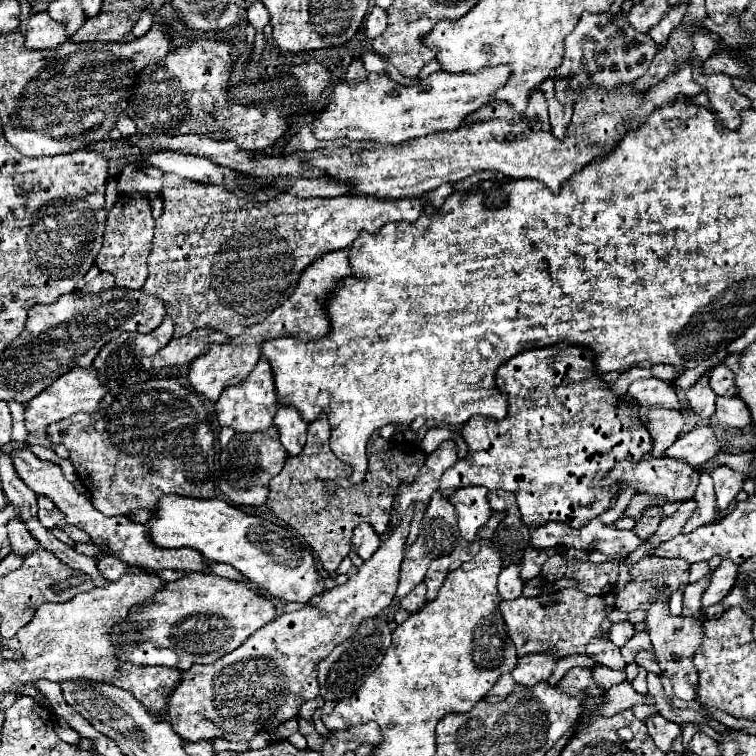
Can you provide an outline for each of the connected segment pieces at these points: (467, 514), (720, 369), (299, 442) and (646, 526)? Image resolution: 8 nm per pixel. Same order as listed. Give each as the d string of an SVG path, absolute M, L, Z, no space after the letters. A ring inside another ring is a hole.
M461 487L449 497L457 511L461 537L467 541L473 541L477 529L491 517L487 493L485 487Z
M723 363L711 369L709 383L711 383L711 387L713 387L713 391L717 395L721 395L721 397L737 397L737 387L735 387L735 381L733 381L733 373Z
M279 407L273 423L277 425L279 435L281 435L281 443L285 449L289 449L289 455L299 455L305 445L307 421L303 421L303 417L299 417L297 409Z
M657 507L647 509L647 511L645 511L645 515L641 517L641 521L637 521L637 525L635 525L635 529L633 529L633 531L635 531L635 535L637 535L637 537L641 537L641 539L649 539L649 537L657 531L657 527L659 527L661 519L663 519L661 509L657 509Z

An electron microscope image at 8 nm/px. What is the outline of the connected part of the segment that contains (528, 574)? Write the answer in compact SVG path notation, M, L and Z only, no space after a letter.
M543 549L543 551L535 551L531 555L527 555L523 561L521 561L521 579L523 581L529 581L533 577L539 577L541 575L541 569L543 569L543 563L549 559L549 555L555 553L555 549Z

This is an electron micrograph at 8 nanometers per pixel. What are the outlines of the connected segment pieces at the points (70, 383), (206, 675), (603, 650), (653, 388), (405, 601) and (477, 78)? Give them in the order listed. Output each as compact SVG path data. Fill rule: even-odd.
M75 367L75 369L67 371L65 375L61 375L55 383L51 383L33 401L29 401L29 407L25 409L25 427L29 431L35 431L35 429L51 425L55 421L67 419L67 417L71 417L73 413L79 413L79 411L93 413L99 407L99 401L103 399L105 393L107 393L107 389L99 381L99 375L93 367Z
M405 513L405 521L387 537L383 537L379 549L373 553L371 559L363 561L363 565L357 569L357 575L353 575L345 585L337 585L323 595L313 597L307 607L295 613L283 613L275 621L267 623L265 627L257 629L239 649L233 653L217 659L211 665L193 665L189 671L183 673L183 681L177 685L173 695L169 697L169 717L173 731L187 739L187 741L201 741L201 739L229 739L229 741L251 741L251 737L259 731L269 731L279 727L281 723L293 719L299 715L299 707L319 695L319 681L317 681L317 665L321 659L325 659L335 645L349 639L359 623L367 617L377 617L385 607L391 605L401 561L403 561L403 549L409 533L409 521L413 519L413 513Z
M597 637L597 639L589 641L585 655L593 657L597 663L601 663L601 665L605 665L609 669L621 669L623 671L625 665L627 665L623 655L621 655L621 651L619 651L619 647L613 645L605 637Z
M637 379L631 383L629 387L629 395L635 397L637 403L641 403L643 407L665 407L665 409L677 409L677 411L685 411L687 407L683 405L683 401L679 399L679 395L675 393L675 389L671 387L669 381L661 381L661 379Z
M423 583L417 585L411 593L407 593L405 597L401 597L399 603L401 603L403 609L407 609L407 611L411 611L411 613L419 611L419 609L423 607L423 603L425 603L425 585L423 585Z
M509 67L483 69L481 73L447 73L437 71L417 85L399 85L389 75L381 75L377 81L363 81L353 87L339 83L333 87L325 111L321 111L313 125L315 137L321 141L333 139L355 139L355 141L377 141L377 143L403 143L413 137L429 135L435 131L457 129L461 121L487 105L495 91L509 81Z

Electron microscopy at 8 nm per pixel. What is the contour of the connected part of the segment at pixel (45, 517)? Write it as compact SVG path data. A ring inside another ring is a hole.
M37 497L39 503L39 521L45 529L57 529L63 521L63 513L53 505L53 501L49 501L47 497Z

